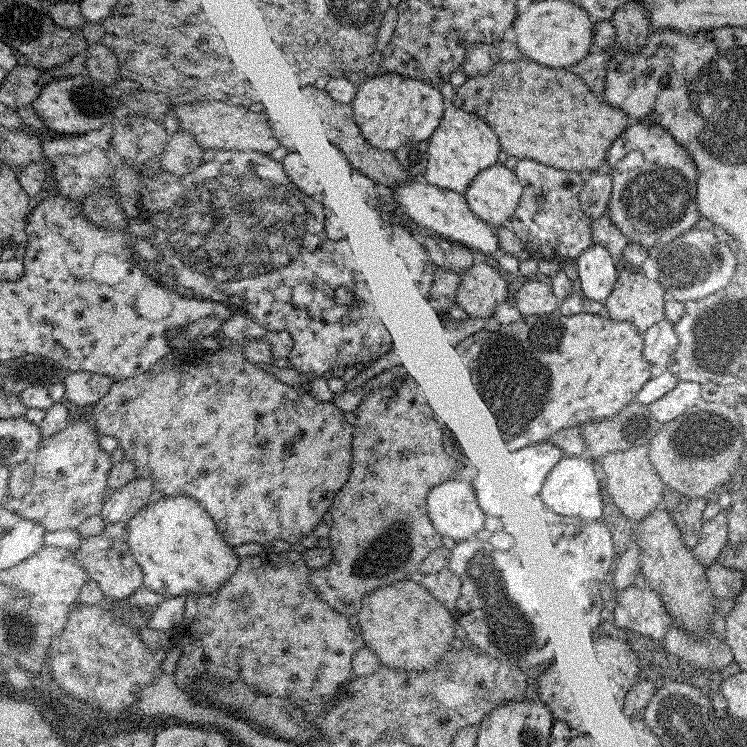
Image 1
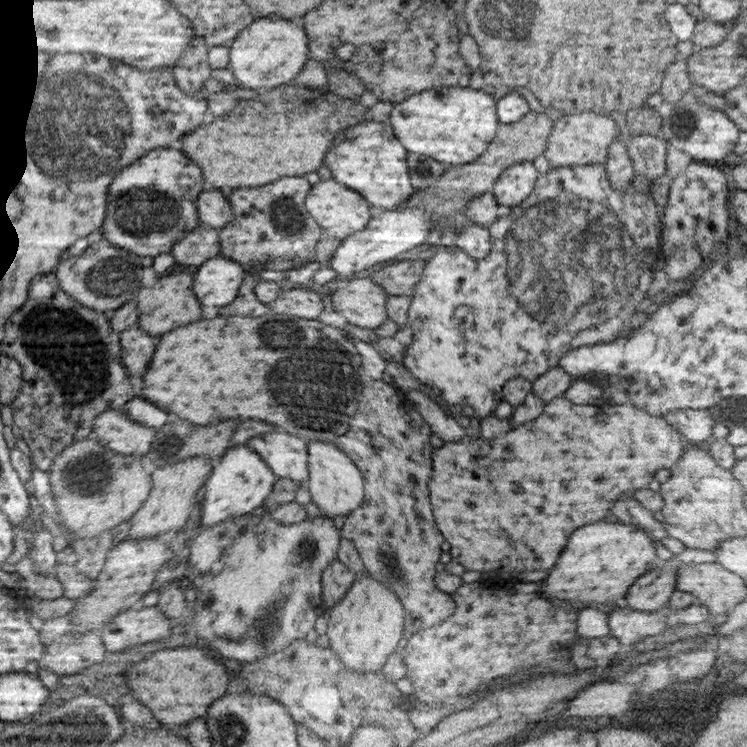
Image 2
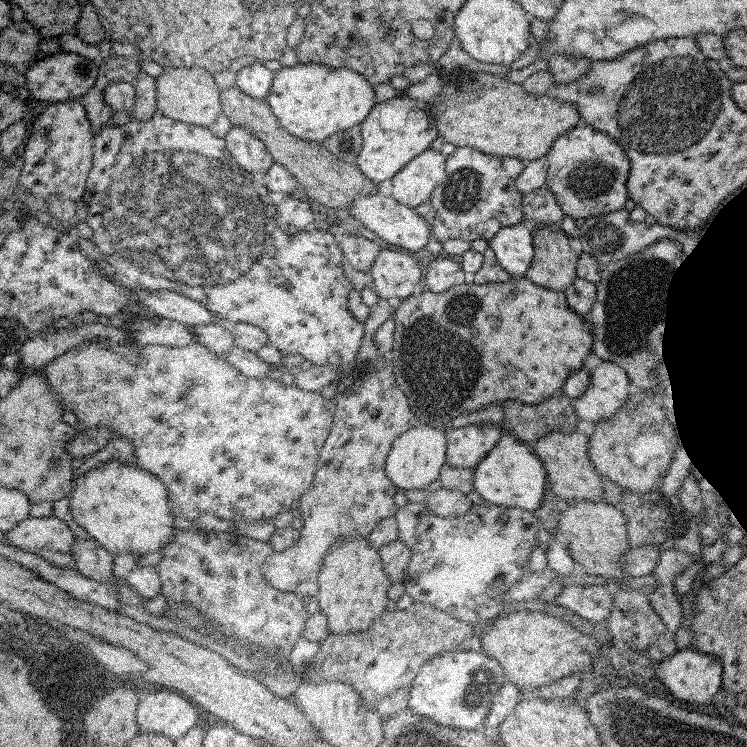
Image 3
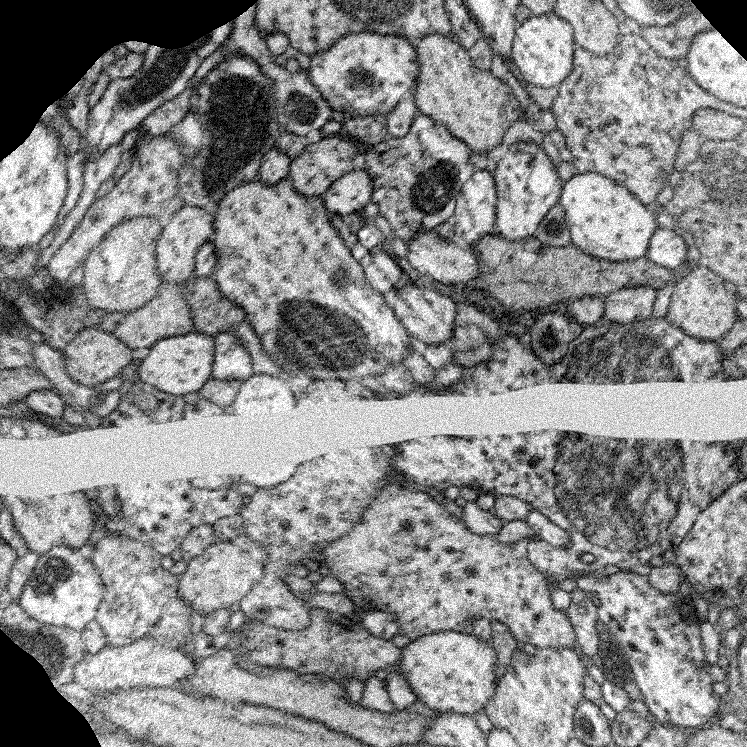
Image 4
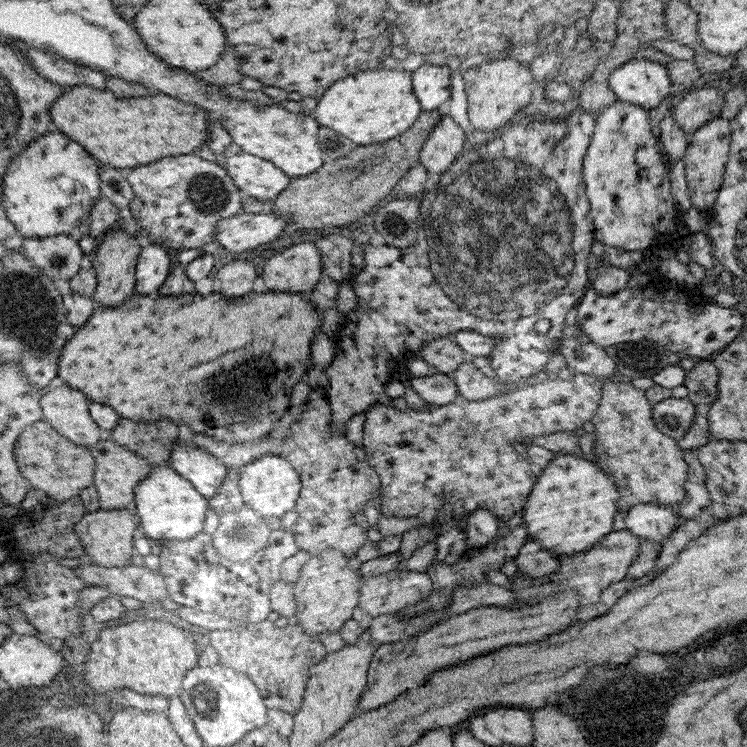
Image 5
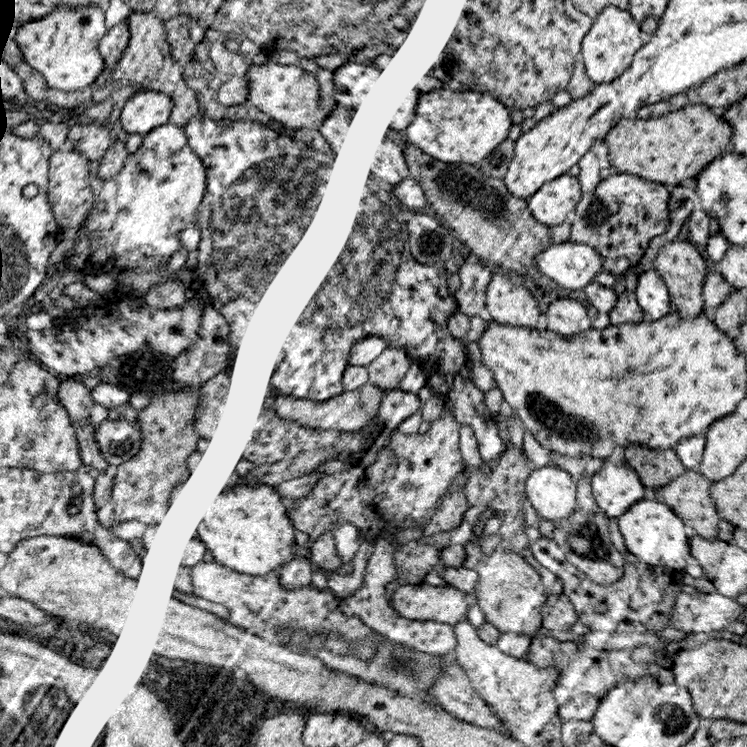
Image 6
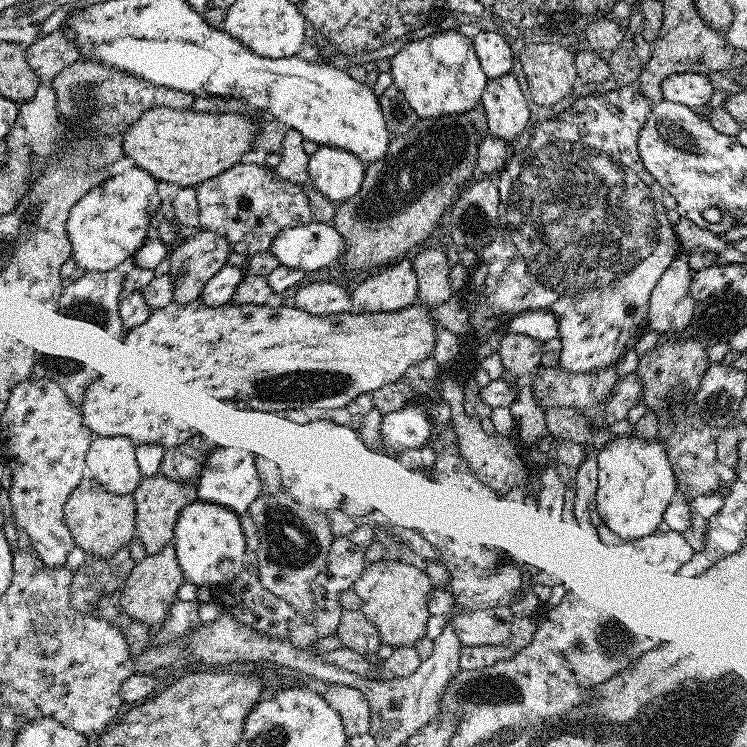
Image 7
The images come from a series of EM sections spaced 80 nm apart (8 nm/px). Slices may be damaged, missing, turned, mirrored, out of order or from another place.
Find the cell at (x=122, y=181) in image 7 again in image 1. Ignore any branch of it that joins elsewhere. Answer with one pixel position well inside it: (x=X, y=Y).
(x=653, y=191)

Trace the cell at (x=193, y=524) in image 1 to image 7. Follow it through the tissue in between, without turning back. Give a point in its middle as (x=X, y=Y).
(x=632, y=485)

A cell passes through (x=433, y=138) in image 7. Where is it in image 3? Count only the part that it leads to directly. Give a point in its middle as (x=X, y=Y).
(x=336, y=184)

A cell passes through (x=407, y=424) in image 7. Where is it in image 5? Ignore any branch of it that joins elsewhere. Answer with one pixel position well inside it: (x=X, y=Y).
(x=505, y=243)

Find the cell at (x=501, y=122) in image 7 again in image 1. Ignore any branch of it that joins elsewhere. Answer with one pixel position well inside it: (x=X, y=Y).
(x=305, y=171)

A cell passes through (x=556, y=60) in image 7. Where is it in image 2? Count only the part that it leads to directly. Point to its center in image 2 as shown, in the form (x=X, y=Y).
(x=585, y=138)

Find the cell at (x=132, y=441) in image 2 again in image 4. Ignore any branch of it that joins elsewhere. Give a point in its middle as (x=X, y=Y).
(x=184, y=234)

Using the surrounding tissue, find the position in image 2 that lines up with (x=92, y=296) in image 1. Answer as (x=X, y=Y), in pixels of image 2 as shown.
(x=697, y=335)

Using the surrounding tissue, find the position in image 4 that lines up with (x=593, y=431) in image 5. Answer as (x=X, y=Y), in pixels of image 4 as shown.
(x=528, y=650)

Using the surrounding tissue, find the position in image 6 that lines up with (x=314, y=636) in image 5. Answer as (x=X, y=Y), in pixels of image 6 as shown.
(x=529, y=645)

